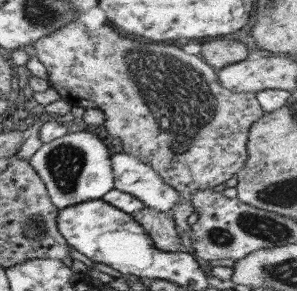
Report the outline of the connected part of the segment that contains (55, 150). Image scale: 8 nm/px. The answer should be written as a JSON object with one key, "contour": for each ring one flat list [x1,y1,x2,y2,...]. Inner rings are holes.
{"contour":[[93,129,69,132,42,144,41,148,33,154,29,164,43,179,52,203,58,210,80,202,101,199,103,195,114,189,109,148,97,137]]}

